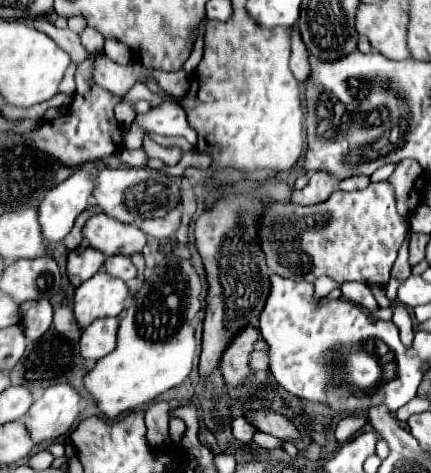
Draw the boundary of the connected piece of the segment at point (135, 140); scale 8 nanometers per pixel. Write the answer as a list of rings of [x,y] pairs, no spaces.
[[[131,125],[131,127],[123,133],[123,149],[141,149],[143,135],[145,135],[143,129],[139,129],[137,125]]]

